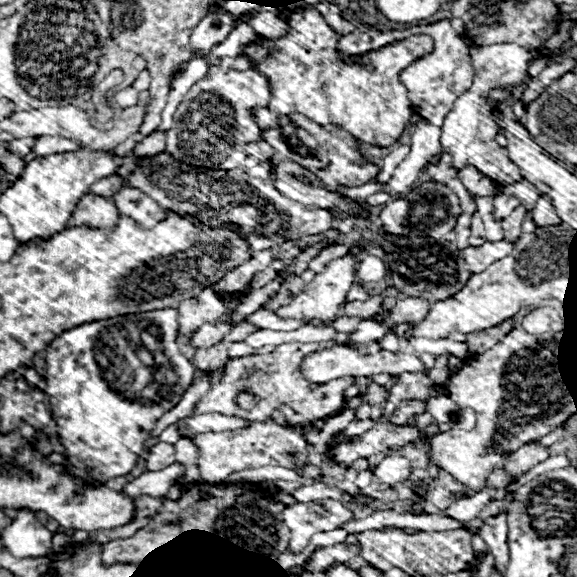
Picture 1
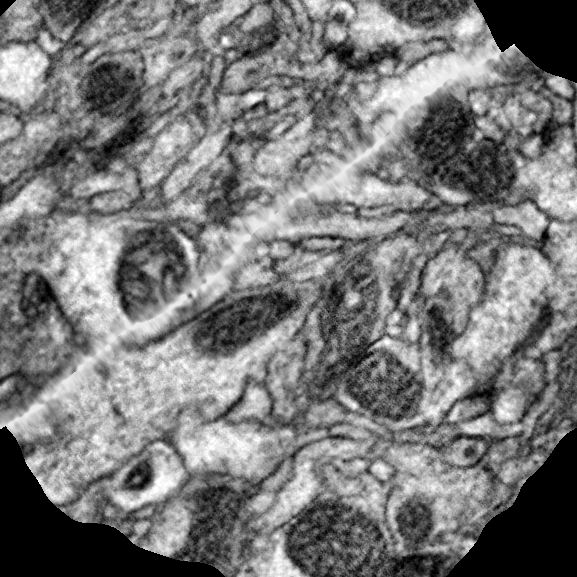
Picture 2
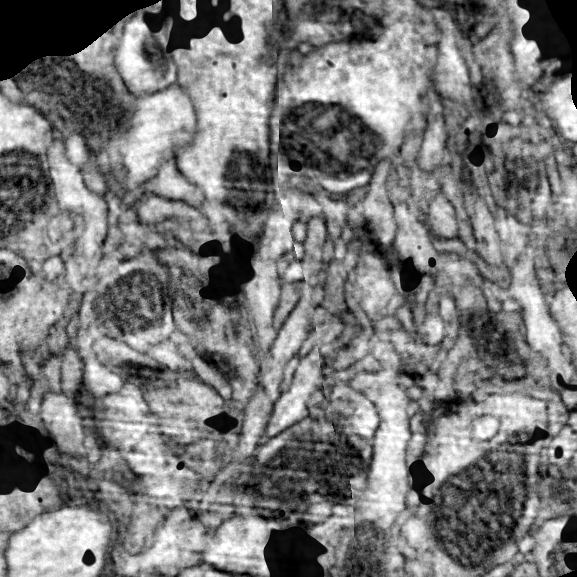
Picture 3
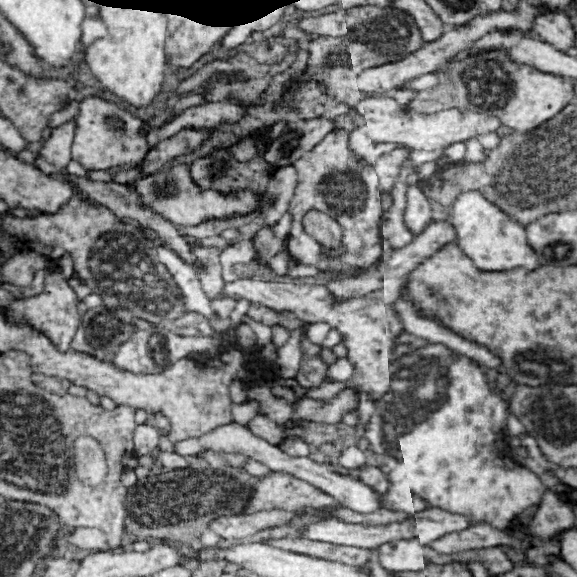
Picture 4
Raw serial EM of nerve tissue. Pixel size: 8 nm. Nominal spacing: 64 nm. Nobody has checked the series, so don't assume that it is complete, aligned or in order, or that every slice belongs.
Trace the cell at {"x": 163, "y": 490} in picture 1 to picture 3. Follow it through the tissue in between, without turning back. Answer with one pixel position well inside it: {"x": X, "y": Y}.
{"x": 431, "y": 152}

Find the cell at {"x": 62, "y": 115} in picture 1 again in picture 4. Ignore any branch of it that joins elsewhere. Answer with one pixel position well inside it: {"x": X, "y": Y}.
{"x": 380, "y": 119}

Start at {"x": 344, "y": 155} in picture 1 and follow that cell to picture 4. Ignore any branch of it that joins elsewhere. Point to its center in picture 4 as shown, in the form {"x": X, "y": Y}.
{"x": 219, "y": 172}

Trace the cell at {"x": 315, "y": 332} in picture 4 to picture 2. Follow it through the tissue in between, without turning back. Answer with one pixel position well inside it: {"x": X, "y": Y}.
{"x": 276, "y": 249}

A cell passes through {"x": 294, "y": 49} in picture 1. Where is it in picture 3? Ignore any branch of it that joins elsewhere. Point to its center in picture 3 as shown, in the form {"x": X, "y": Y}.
{"x": 124, "y": 418}

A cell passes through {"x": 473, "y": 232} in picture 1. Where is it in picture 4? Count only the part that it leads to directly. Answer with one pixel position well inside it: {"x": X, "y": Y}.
{"x": 54, "y": 311}

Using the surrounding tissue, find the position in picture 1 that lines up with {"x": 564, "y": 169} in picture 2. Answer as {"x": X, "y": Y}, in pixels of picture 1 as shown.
{"x": 486, "y": 151}

